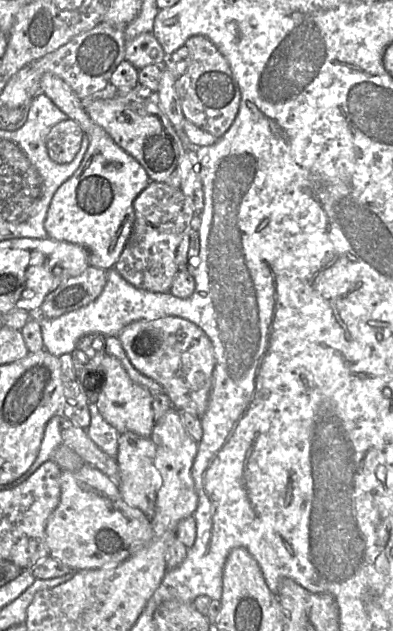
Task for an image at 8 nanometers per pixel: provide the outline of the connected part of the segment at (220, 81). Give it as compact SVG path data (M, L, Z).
M191 36L185 46L189 51L189 65L186 72L175 81L183 115L186 120L218 139L230 128L239 111L239 86L228 61L207 37Z

